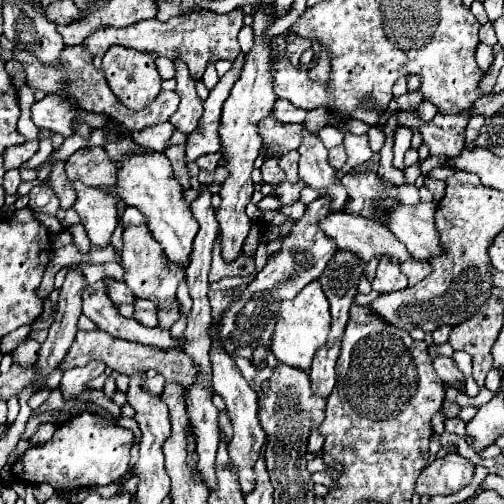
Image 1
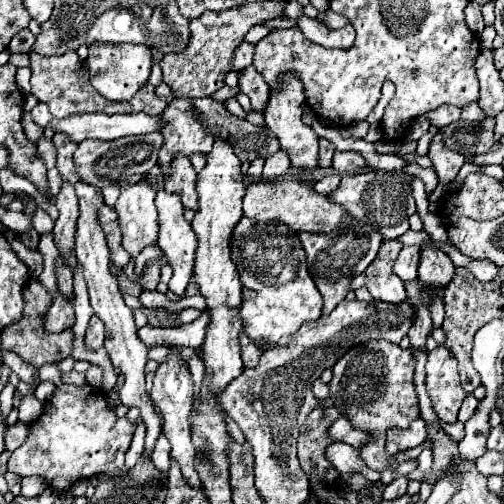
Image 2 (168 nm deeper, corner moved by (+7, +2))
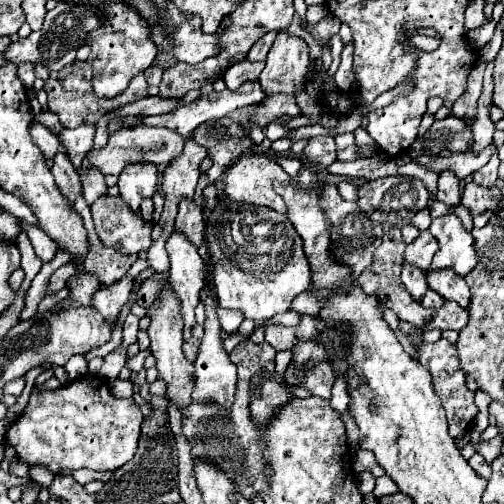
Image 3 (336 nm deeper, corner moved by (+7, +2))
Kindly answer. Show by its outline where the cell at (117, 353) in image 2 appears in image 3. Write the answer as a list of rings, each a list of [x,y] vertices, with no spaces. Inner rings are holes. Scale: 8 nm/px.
[[[117,378],[110,384],[111,392],[113,392],[115,396],[119,396],[119,398],[131,398],[131,396],[135,394],[133,384],[131,384],[131,381],[129,380],[121,380]]]

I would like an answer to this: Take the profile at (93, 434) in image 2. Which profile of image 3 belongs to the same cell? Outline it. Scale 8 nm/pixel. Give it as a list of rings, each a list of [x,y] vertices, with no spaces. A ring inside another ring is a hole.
[[[85,376],[57,390],[33,392],[23,414],[7,428],[5,444],[15,448],[25,464],[43,464],[53,474],[61,470],[89,468],[95,472],[113,472],[121,468],[137,450],[143,414],[133,398],[115,398],[107,382]]]

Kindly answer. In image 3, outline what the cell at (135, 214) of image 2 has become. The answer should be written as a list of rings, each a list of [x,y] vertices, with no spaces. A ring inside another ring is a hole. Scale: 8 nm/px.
[[[137,162],[125,166],[119,176],[119,196],[129,204],[133,212],[139,214],[139,204],[147,196],[151,198],[157,188],[157,166],[151,162]]]

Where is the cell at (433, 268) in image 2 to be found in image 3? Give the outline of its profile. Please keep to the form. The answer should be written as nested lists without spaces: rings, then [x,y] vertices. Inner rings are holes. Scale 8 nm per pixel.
[[[451,270],[429,272],[427,282],[429,282],[429,288],[435,290],[437,294],[441,294],[445,300],[455,300],[461,308],[465,308],[465,310],[469,308],[469,298],[471,298],[469,286],[455,272],[451,272]]]

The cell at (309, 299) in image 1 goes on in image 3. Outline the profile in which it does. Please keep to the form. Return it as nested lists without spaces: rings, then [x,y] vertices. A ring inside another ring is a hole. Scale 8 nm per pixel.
[[[221,198],[205,220],[205,238],[221,308],[239,310],[257,324],[269,322],[275,314],[287,312],[297,294],[311,288],[311,270],[303,254],[303,242],[289,218],[271,208]]]

